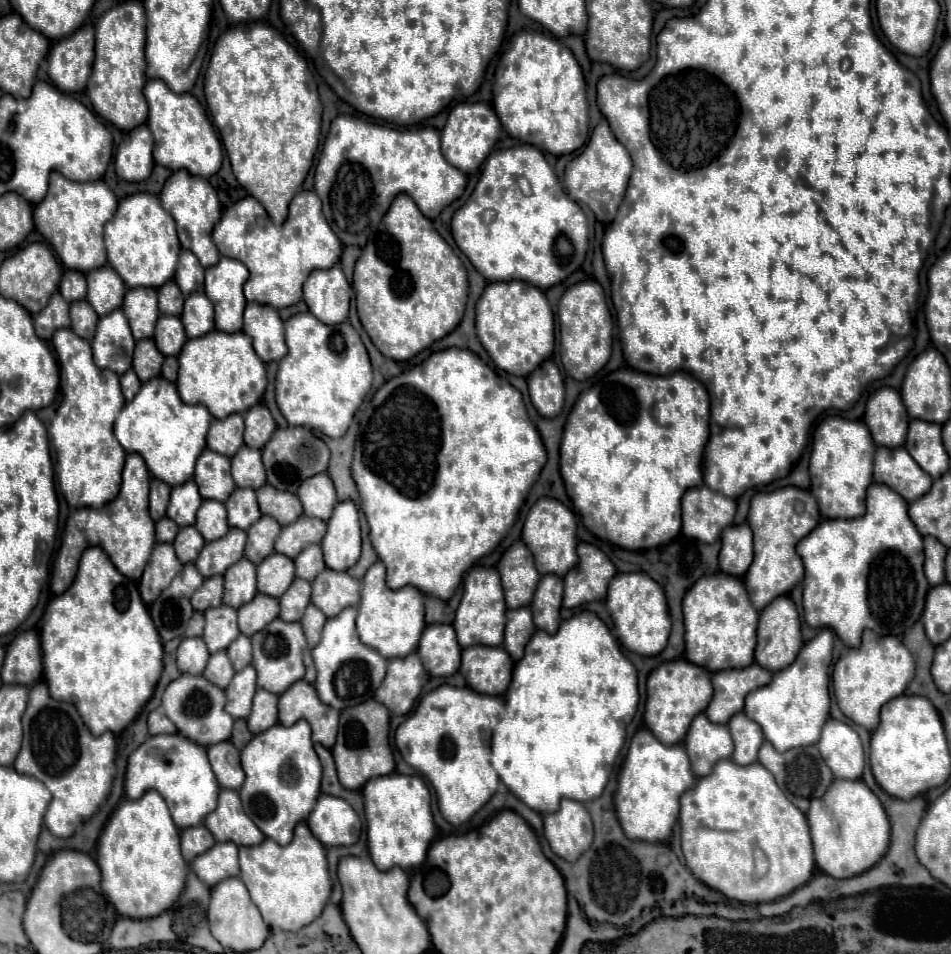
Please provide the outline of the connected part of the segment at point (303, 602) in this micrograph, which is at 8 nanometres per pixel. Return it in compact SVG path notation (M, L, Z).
M294 579L294 585L280 597L280 619L300 621L310 603L310 583L304 579Z

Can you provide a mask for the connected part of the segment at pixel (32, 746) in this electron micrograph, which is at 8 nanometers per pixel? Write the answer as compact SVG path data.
M44 681L30 687L30 705L22 717L22 727L24 741L14 761L14 769L22 775L38 777L38 781L50 789L52 803L44 815L44 825L56 837L72 837L76 827L92 817L110 793L116 771L114 733L94 737L76 707L52 699Z

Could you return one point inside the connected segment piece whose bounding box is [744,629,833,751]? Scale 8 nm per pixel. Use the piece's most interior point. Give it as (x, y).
(791, 710)

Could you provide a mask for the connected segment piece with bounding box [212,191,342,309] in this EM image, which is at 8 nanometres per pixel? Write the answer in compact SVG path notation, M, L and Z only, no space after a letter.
M300 191L292 199L288 229L278 229L270 221L266 209L254 197L246 197L224 209L212 239L220 255L234 257L250 269L250 279L244 285L246 301L270 303L274 309L296 305L302 299L306 277L314 269L334 267L342 255L342 243L324 219L322 205L314 191Z

